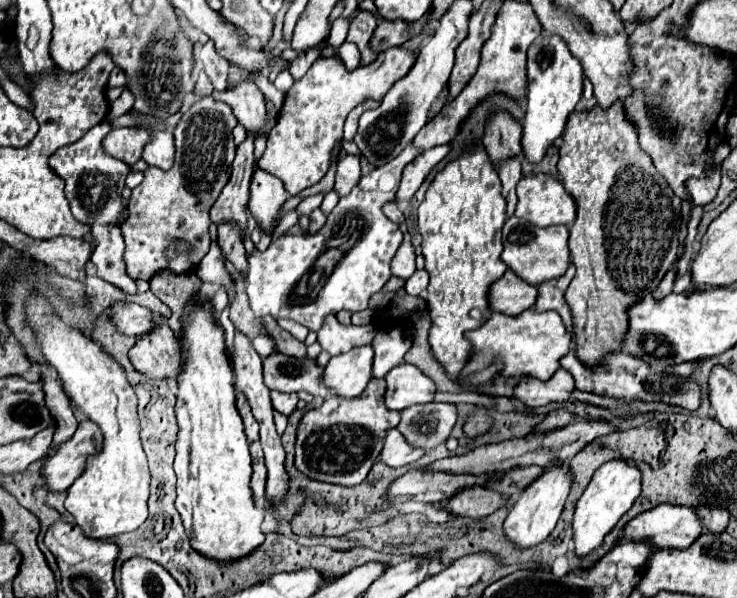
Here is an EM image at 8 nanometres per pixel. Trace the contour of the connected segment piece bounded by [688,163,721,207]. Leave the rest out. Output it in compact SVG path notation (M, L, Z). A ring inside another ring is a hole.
M718 163L711 177L692 179L692 183L688 183L688 191L692 195L694 207L704 207L704 205L708 205L716 197L721 183L720 168L721 163Z

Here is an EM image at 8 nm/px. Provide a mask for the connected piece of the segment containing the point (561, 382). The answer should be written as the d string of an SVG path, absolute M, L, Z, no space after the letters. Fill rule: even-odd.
M558 369L548 381L522 377L514 389L514 399L522 401L526 407L542 407L550 403L568 401L572 391L574 391L572 375L566 369Z

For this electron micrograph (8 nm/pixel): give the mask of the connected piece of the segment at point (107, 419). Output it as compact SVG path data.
M36 295L28 297L28 319L36 327L36 337L42 345L42 353L48 359L48 363L58 371L58 375L64 383L64 391L72 397L78 411L82 411L84 415L88 415L88 419L98 423L98 427L104 433L102 451L98 455L94 455L92 459L88 459L88 467L86 467L84 475L80 475L74 481L74 485L68 489L68 497L64 501L66 511L74 517L76 525L90 539L112 539L120 533L138 529L148 517L146 501L148 501L150 473L148 473L146 455L144 455L142 443L140 443L140 427L138 427L138 413L136 413L138 401L136 401L132 387L126 381L122 367L118 365L118 361L114 361L110 355L106 355L106 351L96 341L84 337L80 331L74 331L62 319L52 315L42 297L36 297Z

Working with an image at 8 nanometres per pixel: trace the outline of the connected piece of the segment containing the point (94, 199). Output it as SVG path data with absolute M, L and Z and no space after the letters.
M104 121L94 125L84 139L78 139L72 145L60 147L50 159L48 165L50 169L64 179L66 183L66 199L70 201L72 215L80 219L82 223L88 223L92 227L92 237L96 241L94 253L92 253L92 263L96 267L96 275L114 287L122 289L124 293L136 293L136 283L128 277L126 273L126 263L124 263L124 239L120 235L120 227L116 223L116 215L124 211L126 201L122 199L122 189L126 175L130 173L130 167L126 163L120 163L118 159L110 157L102 149L102 139L104 139Z

